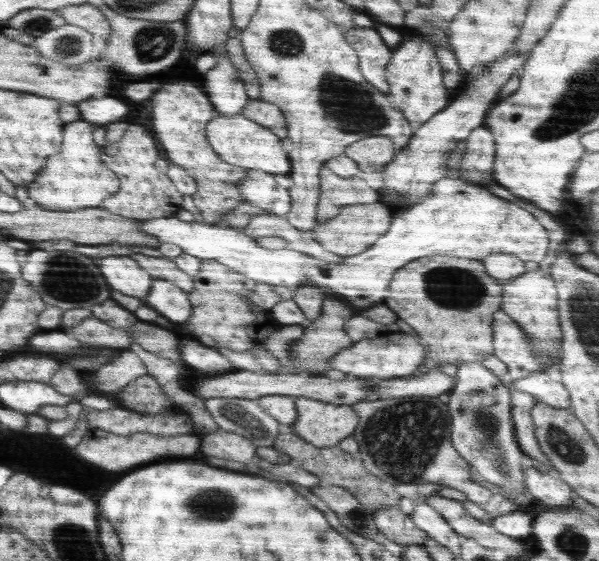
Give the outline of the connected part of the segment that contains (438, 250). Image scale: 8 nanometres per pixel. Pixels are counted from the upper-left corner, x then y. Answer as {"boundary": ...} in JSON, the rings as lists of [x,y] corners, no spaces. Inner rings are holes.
{"boundary":[[[445,178],[432,186],[431,196],[425,202],[411,206],[393,216],[389,232],[385,232],[371,248],[359,256],[342,257],[339,263],[321,261],[293,248],[266,249],[247,234],[235,228],[209,226],[201,222],[181,222],[177,218],[151,218],[139,220],[139,228],[159,238],[159,242],[171,242],[181,246],[187,254],[201,261],[211,260],[254,282],[275,286],[287,286],[293,294],[299,286],[309,284],[321,288],[324,295],[339,296],[339,300],[351,305],[357,314],[366,308],[383,302],[383,292],[391,284],[395,270],[414,259],[429,254],[453,254],[459,258],[481,260],[491,252],[517,254],[523,262],[541,262],[549,252],[547,230],[535,220],[535,216],[513,202],[491,196],[489,190],[475,186],[465,179]]]}

